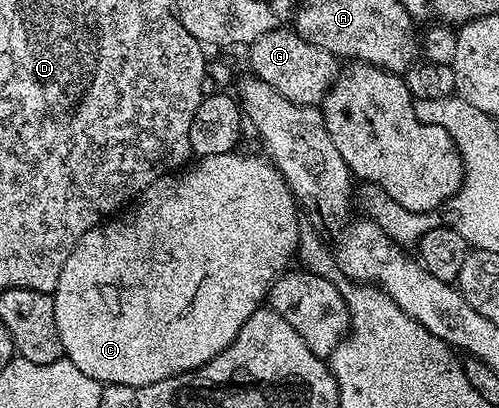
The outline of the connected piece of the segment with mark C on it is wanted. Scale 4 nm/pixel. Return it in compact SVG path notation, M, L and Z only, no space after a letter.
M239 153L199 158L196 166L191 164L178 172L164 174L162 178L149 184L149 188L142 190L139 197L126 209L100 222L89 232L85 232L81 240L77 240L73 252L69 252L69 260L65 260L65 268L61 268L61 280L57 280L53 297L57 312L57 332L61 336L66 361L81 368L85 376L93 376L93 380L108 386L144 386L196 370L225 352L225 348L233 344L237 332L241 332L245 320L249 320L249 316L253 316L253 312L264 305L265 299L270 295L271 285L288 269L287 261L296 257L301 233L301 214L291 189L287 187L287 181L274 164L263 156L254 158L251 154Z

